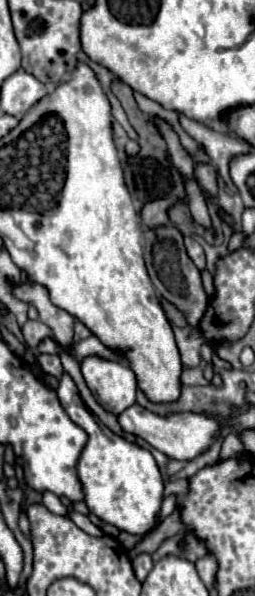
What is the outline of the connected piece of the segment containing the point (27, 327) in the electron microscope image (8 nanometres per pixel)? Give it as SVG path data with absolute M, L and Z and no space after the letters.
M28 320L24 326L22 326L22 336L24 336L24 342L26 346L36 352L38 350L38 344L44 340L44 338L52 338L54 340L54 334L52 330L42 324L40 320Z

